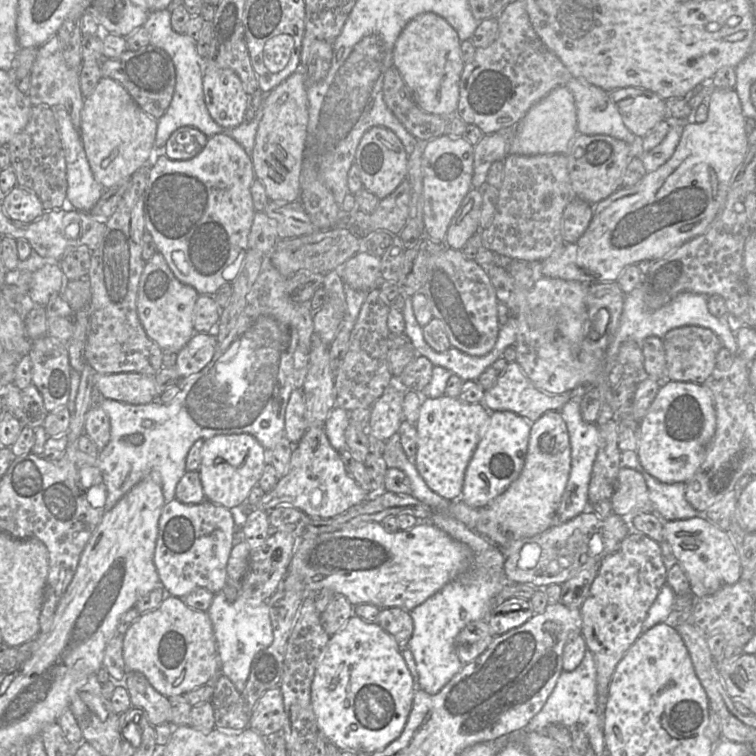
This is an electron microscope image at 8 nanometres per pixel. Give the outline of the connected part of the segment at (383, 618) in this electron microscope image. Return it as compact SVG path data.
M401 608L381 609L377 623L397 642L401 651L408 647L414 624L408 611Z

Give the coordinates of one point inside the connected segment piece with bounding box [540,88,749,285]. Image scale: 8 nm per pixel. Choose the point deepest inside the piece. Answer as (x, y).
(677, 202)

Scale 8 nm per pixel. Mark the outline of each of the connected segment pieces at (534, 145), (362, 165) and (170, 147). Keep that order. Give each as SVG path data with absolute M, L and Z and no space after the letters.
M562 86L534 104L513 128L509 153L526 156L566 155L577 134L577 113L574 97L566 86Z
M374 126L363 135L355 156L364 188L378 199L392 194L399 185L408 179L408 154L403 143L390 129Z
M183 126L175 130L163 149L154 154L164 153L171 160L188 160L197 156L205 147L208 137L195 127Z

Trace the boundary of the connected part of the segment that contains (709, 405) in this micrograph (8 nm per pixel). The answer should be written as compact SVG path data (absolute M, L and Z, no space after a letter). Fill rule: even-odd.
M665 380L639 427L636 453L643 468L662 483L686 483L704 461L706 446L715 434L716 414L710 392L703 384Z

